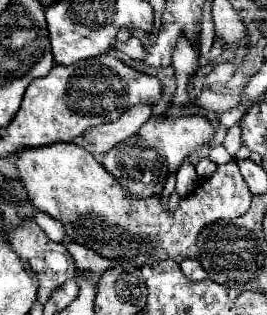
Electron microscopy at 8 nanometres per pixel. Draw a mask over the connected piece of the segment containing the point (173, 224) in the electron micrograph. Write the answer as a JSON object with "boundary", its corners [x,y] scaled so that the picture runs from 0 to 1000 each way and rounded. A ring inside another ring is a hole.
{"boundary":[[[202,454],[180,467],[142,467],[142,473],[90,473],[60,486],[60,524],[82,562],[90,594],[105,600],[120,644],[157,670],[180,676],[187,689],[210,689],[240,727],[247,746],[270,752],[300,778],[330,778],[330,790],[352,790],[397,822],[419,829],[479,829],[509,841],[517,854],[539,848],[554,829],[614,829],[644,822],[659,835],[682,835],[689,822],[742,822],[734,797],[734,765],[749,727],[794,714],[794,702],[824,695],[884,695],[914,683],[936,657],[936,606],[891,543],[884,511],[861,511],[846,524],[816,524],[801,556],[779,575],[757,575],[704,625],[674,632],[667,657],[652,670],[629,670],[622,651],[607,651],[599,619],[592,625],[554,625],[554,632],[517,632],[494,625],[457,587],[352,505],[345,486],[322,473],[277,460],[277,454]]]}

